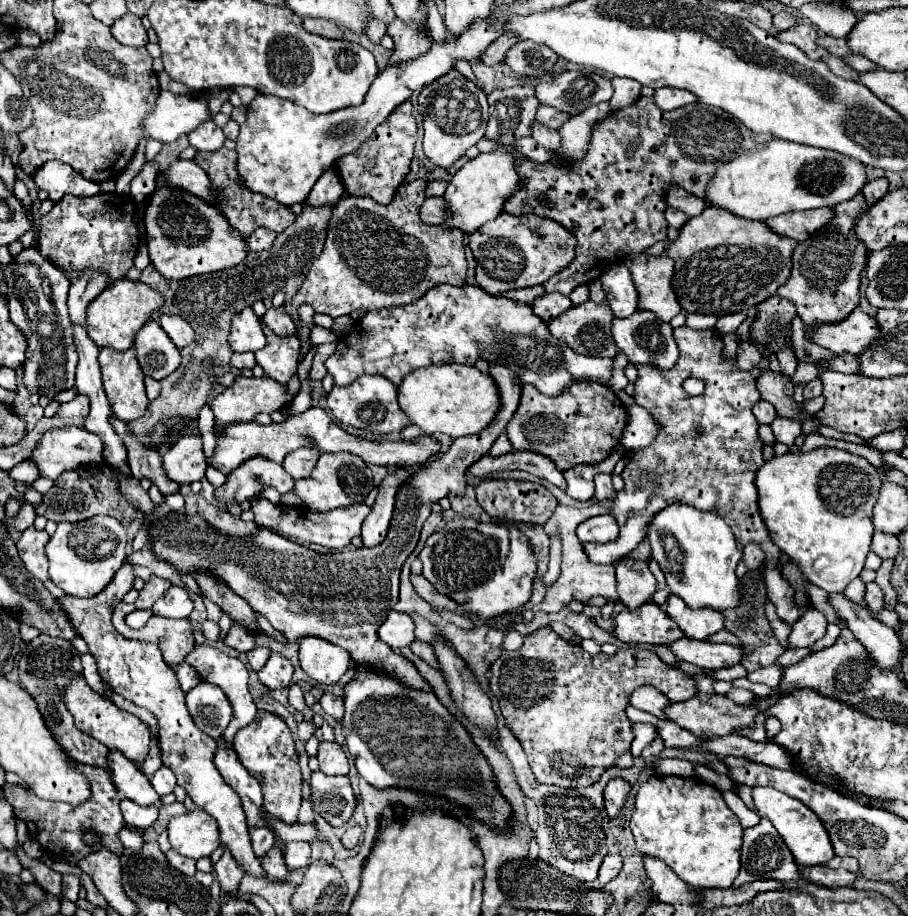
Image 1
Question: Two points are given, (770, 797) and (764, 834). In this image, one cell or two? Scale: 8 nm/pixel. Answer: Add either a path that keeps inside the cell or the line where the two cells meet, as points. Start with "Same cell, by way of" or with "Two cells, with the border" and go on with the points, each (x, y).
Two cells, with the border (761, 818), (766, 818), (766, 820), (773, 824), (773, 827), (776, 828), (782, 840), (784, 840), (790, 852), (792, 852), (792, 856), (800, 868)

